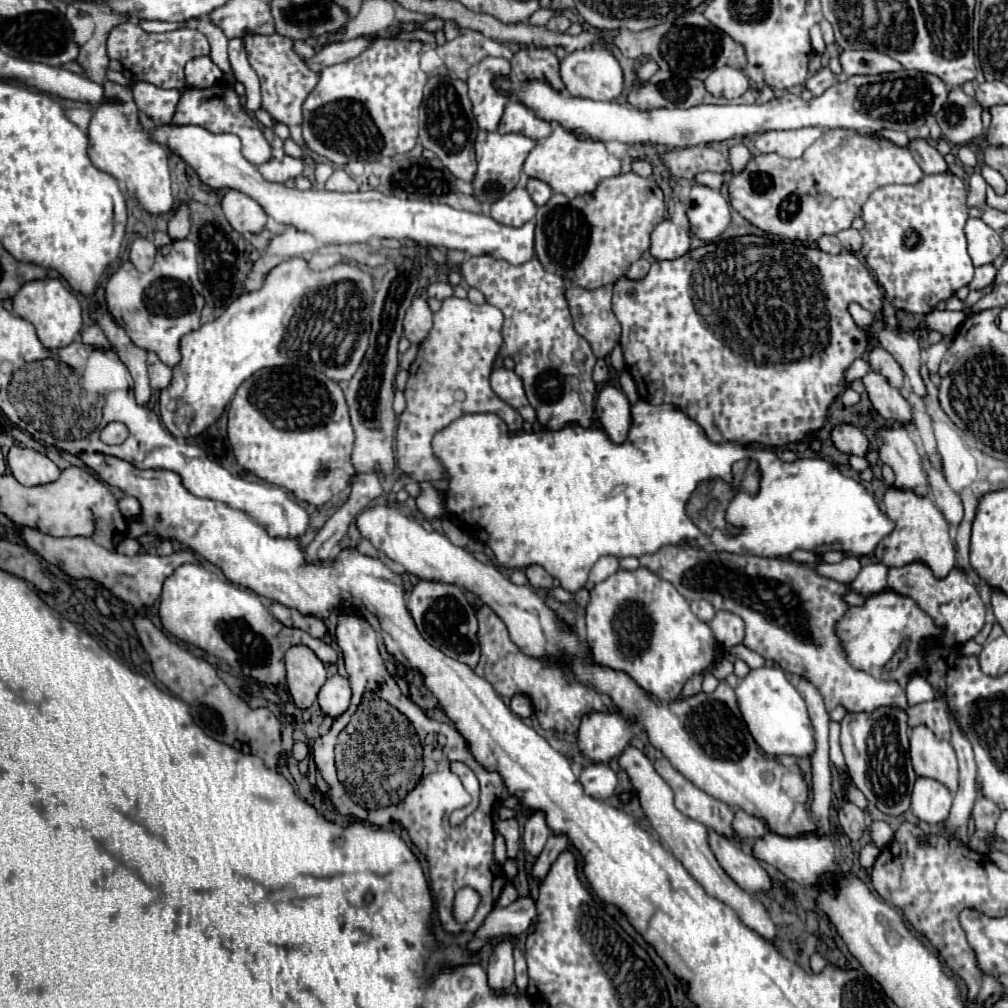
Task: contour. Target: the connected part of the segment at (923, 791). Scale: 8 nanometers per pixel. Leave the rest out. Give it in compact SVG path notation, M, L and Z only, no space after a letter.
M919 776L911 794L911 812L929 824L939 824L947 818L951 808L949 790L937 780Z

